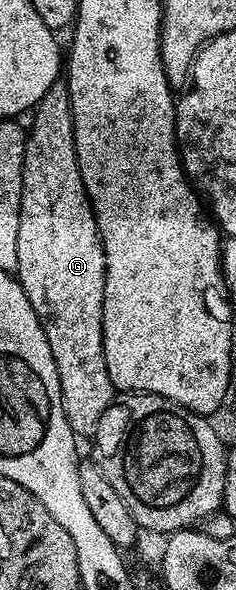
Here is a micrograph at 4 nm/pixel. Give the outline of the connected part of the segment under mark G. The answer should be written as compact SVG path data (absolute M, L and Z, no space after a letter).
M65 81L52 84L34 108L32 118L34 120L28 123L22 166L22 196L16 233L16 278L28 301L32 301L32 309L36 309L44 337L48 337L48 345L52 348L52 361L56 361L56 373L60 377L64 417L68 417L68 425L75 436L90 437L97 429L100 417L104 417L111 403L115 402L116 389L108 377L102 340L106 254L98 238L98 219L94 216L94 206L86 196L84 181L80 177L74 148L72 101Z

